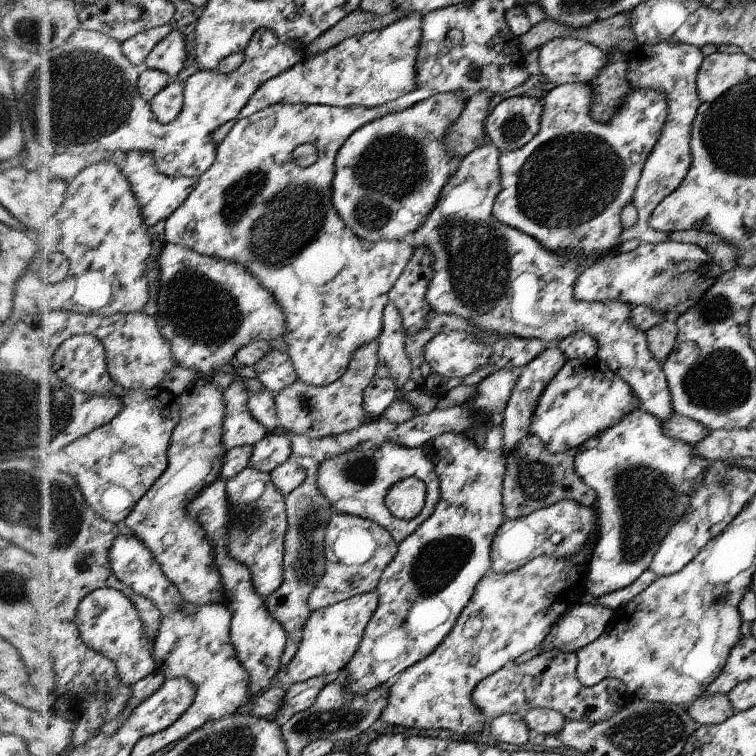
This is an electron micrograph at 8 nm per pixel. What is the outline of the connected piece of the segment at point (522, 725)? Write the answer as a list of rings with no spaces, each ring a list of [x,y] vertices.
[[[513,713],[500,714],[489,721],[491,735],[497,744],[510,744],[510,746],[524,746],[532,738],[527,722],[522,716]]]

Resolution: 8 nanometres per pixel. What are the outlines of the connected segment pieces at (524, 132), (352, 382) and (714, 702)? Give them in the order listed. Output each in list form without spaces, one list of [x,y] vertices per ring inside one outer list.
[[[515,96],[500,102],[487,116],[486,134],[499,152],[520,150],[539,134],[543,120],[542,100]]]
[[[377,339],[362,344],[354,356],[350,358],[346,372],[332,384],[315,387],[304,384],[300,379],[290,384],[284,392],[276,395],[276,406],[279,409],[280,428],[294,434],[304,434],[310,438],[338,436],[360,428],[368,422],[367,412],[364,412],[363,396],[366,388],[375,379],[379,366],[379,341]]]
[[[725,694],[702,695],[702,698],[698,697],[692,702],[687,712],[700,725],[722,724],[724,720],[730,720],[737,713]]]

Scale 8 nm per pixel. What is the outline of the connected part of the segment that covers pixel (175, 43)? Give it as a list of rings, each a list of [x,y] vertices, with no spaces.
[[[175,30],[167,39],[156,47],[150,58],[144,64],[148,69],[162,70],[177,79],[180,72],[184,71],[188,60],[188,48],[186,48],[186,36]]]

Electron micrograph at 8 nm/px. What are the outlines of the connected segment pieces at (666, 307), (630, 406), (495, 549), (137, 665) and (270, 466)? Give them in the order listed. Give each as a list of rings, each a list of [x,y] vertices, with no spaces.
[[[676,241],[660,242],[660,244],[640,243],[638,248],[628,252],[616,252],[593,260],[584,267],[575,284],[575,297],[579,302],[624,302],[630,306],[650,306],[656,312],[662,312],[668,320],[675,320],[678,315],[698,304],[698,300],[706,294],[706,290],[722,276],[722,268],[714,262],[704,249],[693,243]]]
[[[598,358],[588,359],[567,359],[563,370],[552,380],[551,384],[539,398],[539,407],[536,408],[535,416],[532,419],[529,437],[538,436],[544,441],[547,449],[552,453],[568,452],[572,448],[579,447],[588,439],[598,436],[606,428],[618,424],[620,420],[629,412],[634,410],[634,389],[621,378],[604,361]]]
[[[560,500],[558,504],[540,508],[531,515],[508,520],[495,535],[494,546],[491,547],[491,566],[497,573],[507,573],[522,568],[544,553],[556,558],[574,556],[580,548],[592,542],[592,534],[597,534],[596,525],[594,510],[575,500]]]
[[[103,588],[93,592],[80,603],[77,620],[83,639],[104,656],[112,656],[120,666],[120,676],[126,686],[133,686],[148,678],[158,668],[155,648],[157,640],[148,636],[140,609],[127,593],[115,588]]]
[[[270,433],[255,446],[255,455],[251,458],[250,467],[262,472],[274,472],[279,466],[286,464],[293,454],[288,436],[282,433]]]

